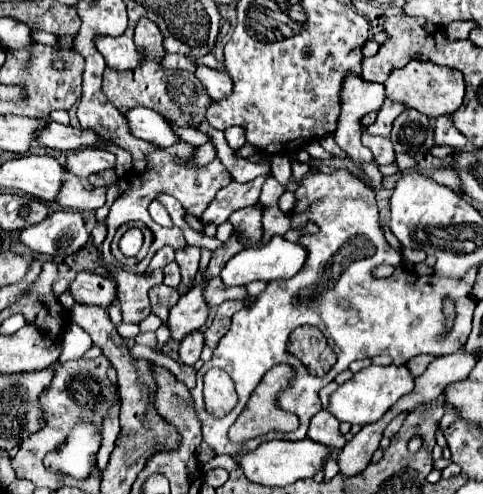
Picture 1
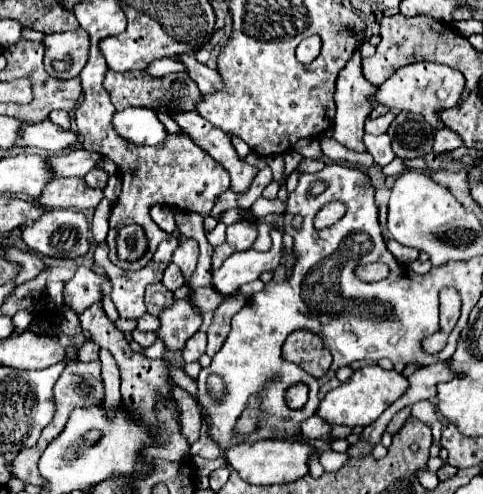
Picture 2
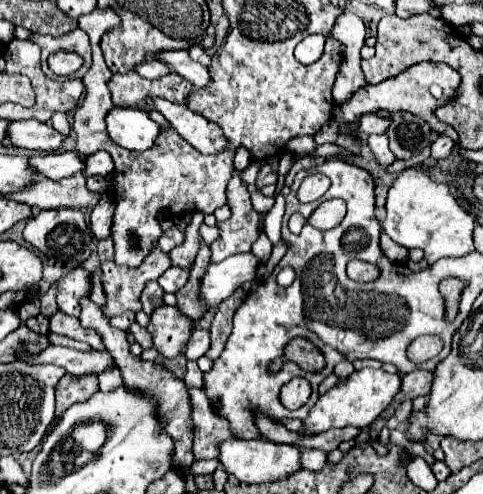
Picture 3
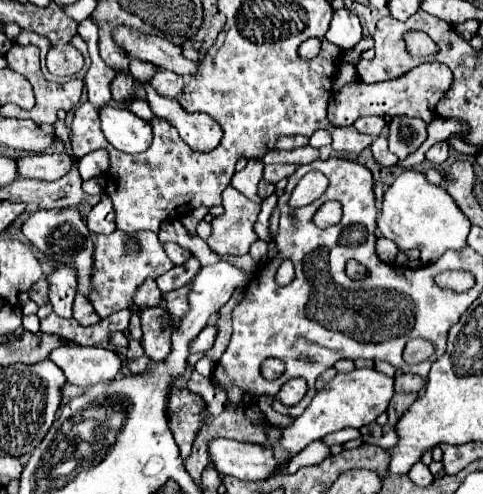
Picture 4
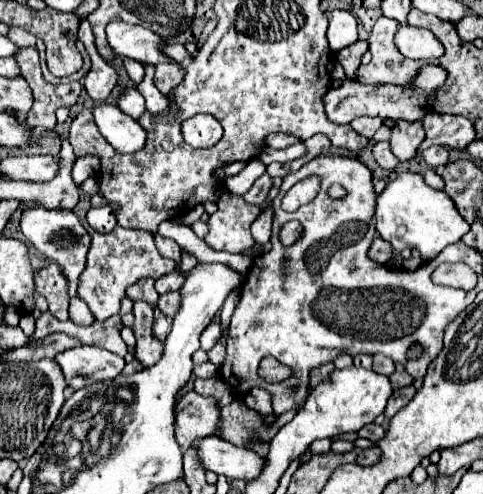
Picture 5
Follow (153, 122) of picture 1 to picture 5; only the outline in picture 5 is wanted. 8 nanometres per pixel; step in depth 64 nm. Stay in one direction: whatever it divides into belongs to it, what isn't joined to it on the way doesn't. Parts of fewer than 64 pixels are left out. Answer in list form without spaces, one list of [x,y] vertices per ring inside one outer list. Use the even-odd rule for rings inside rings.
[[[98,104],[94,108],[94,120],[102,136],[118,152],[136,152],[144,146],[144,128],[140,128],[140,124],[136,124],[136,120],[124,114],[116,104]]]

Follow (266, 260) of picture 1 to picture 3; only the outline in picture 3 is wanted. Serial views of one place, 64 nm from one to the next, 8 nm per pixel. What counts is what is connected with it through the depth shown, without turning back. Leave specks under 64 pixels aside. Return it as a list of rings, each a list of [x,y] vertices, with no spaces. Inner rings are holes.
[[[279,193],[275,198],[275,204],[264,216],[264,226],[266,226],[266,234],[270,240],[280,242],[280,227],[282,225],[282,218],[285,212],[285,197]],[[236,254],[218,264],[210,264],[206,274],[200,280],[198,300],[206,310],[214,310],[220,302],[224,302],[236,288],[252,282],[256,276],[256,268],[260,266],[258,258],[248,254]]]

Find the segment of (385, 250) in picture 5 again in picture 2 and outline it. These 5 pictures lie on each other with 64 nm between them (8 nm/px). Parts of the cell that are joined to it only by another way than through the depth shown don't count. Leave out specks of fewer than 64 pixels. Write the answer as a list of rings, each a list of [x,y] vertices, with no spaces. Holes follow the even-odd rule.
[[[386,240],[386,248],[388,248],[390,254],[392,254],[400,264],[404,264],[404,266],[418,258],[418,250],[406,248],[406,246],[402,246],[402,244],[396,244],[396,240]]]

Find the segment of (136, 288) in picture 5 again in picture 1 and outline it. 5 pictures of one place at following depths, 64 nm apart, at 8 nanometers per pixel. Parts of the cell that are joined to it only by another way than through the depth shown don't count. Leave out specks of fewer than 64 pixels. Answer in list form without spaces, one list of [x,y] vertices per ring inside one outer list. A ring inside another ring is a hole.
[[[158,284],[158,286],[150,288],[148,296],[150,296],[152,314],[160,316],[162,320],[168,318],[168,308],[172,308],[172,304],[176,304],[180,298],[180,294],[174,288],[168,288],[166,284]]]

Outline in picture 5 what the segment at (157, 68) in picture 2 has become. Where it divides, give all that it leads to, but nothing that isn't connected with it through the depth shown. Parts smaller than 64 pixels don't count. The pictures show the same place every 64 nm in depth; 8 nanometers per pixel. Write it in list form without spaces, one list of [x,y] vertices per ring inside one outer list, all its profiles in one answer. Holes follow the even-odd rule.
[[[122,58],[122,64],[124,64],[124,70],[128,74],[128,78],[134,82],[134,84],[140,84],[140,80],[144,78],[144,66],[136,60],[128,60],[128,58]]]

